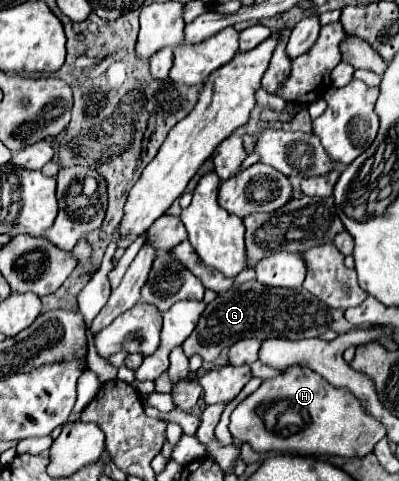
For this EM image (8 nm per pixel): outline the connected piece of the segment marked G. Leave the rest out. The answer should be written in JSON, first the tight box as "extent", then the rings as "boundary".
{"extent":[183,281,353,361],"boundary":[[[247,281],[235,289],[229,289],[227,293],[219,295],[215,301],[211,301],[207,305],[207,309],[203,311],[203,317],[199,319],[197,327],[193,329],[193,333],[187,337],[187,341],[183,341],[183,353],[187,357],[193,355],[201,355],[203,361],[215,361],[217,355],[225,349],[231,347],[235,341],[239,339],[247,339],[247,337],[255,337],[255,339],[271,339],[271,337],[279,337],[279,339],[307,339],[307,337],[321,337],[325,331],[337,331],[347,333],[349,329],[353,329],[351,323],[345,321],[343,311],[341,309],[327,309],[327,305],[323,305],[317,297],[313,297],[311,293],[307,293],[307,289],[297,287],[297,289],[281,289],[281,287],[265,287],[259,281]]]}

